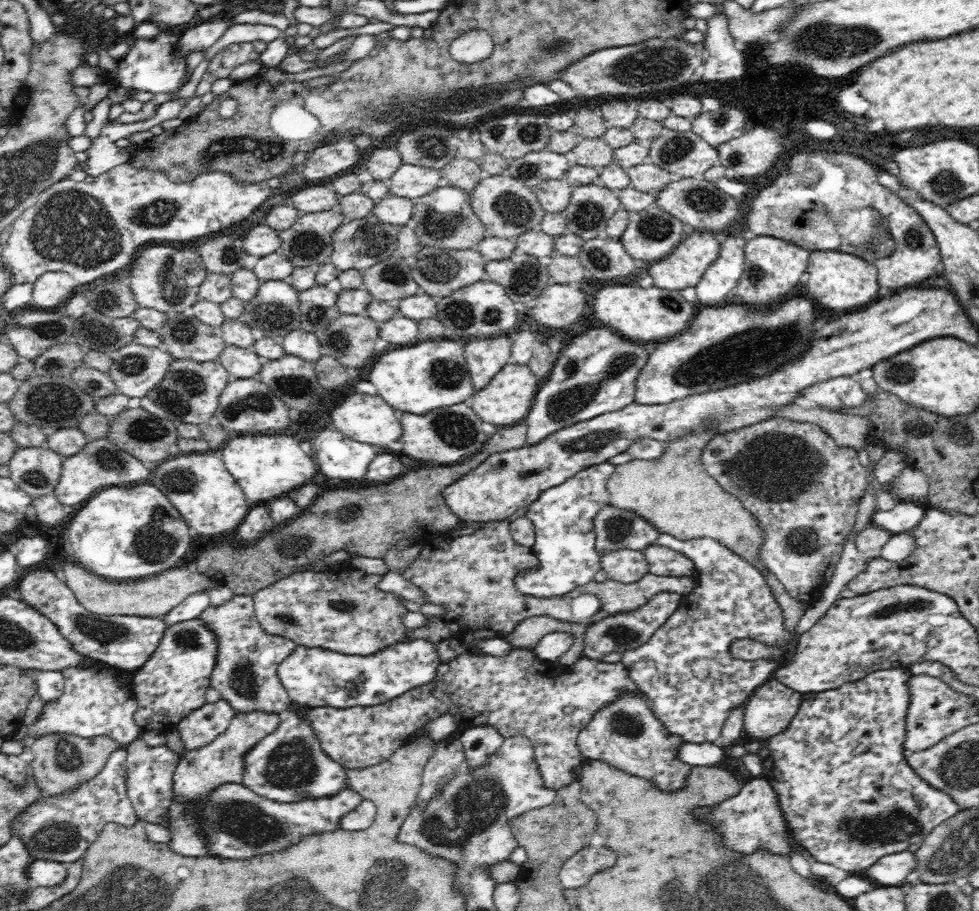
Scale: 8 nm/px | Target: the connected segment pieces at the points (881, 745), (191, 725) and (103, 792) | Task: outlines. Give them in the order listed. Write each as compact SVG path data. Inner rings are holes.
M890 668L890 670L876 670L856 682L846 682L840 688L834 690L822 690L822 692L806 692L802 694L802 702L800 708L796 712L796 716L792 718L789 728L776 737L761 740L761 746L764 755L769 757L772 762L772 770L765 776L769 783L774 787L777 794L777 803L787 827L793 836L793 840L797 842L801 848L805 848L811 856L818 862L826 862L833 864L842 870L852 873L862 873L868 866L876 862L878 858L889 854L906 851L908 846L912 844L920 844L932 829L939 824L952 818L961 810L959 804L954 801L950 795L944 791L935 789L926 781L922 780L914 769L908 765L904 756L906 750L904 748L904 740L906 737L906 716L908 714L908 706L910 706L910 689L908 689L908 680L912 678L912 671L908 668Z
M221 698L214 703L204 703L189 712L175 728L180 733L186 750L199 749L226 732L236 713L230 703Z
M114 750L94 778L81 782L75 789L56 796L42 797L11 820L11 834L19 836L30 856L38 860L65 863L82 859L87 848L98 838L104 826L116 823L132 826L142 822L127 795L127 751Z

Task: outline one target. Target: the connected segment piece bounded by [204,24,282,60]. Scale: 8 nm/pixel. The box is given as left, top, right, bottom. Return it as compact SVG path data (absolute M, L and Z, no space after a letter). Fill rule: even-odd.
M240 24L232 25L226 29L223 36L213 44L204 54L204 59L212 60L222 48L232 44L241 44L244 42L262 41L267 44L276 40L281 35L281 30L274 26L264 26L264 24Z

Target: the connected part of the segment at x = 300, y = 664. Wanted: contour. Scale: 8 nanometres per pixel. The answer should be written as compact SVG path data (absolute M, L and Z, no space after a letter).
M424 639L396 642L368 656L296 645L278 665L277 675L291 702L298 706L347 709L353 706L376 706L410 689L428 684L434 680L440 663L436 647Z

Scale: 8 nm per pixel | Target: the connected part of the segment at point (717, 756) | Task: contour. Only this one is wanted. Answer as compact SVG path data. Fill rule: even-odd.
M704 742L702 744L682 743L677 752L678 760L694 767L716 767L716 764L720 764L726 758L726 748L714 742Z

